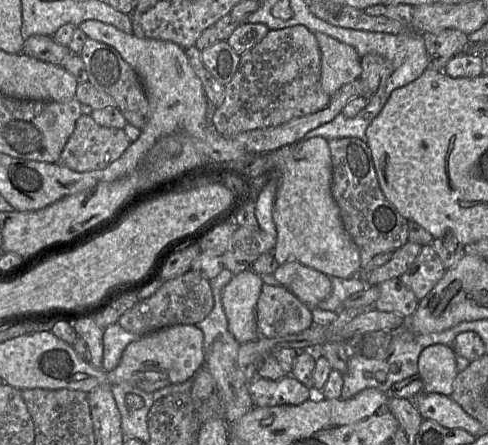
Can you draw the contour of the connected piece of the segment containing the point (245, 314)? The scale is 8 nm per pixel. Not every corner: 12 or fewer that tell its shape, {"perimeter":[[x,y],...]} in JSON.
{"perimeter":[[247,269],[221,291],[228,330],[240,345],[261,336],[261,276]]}

